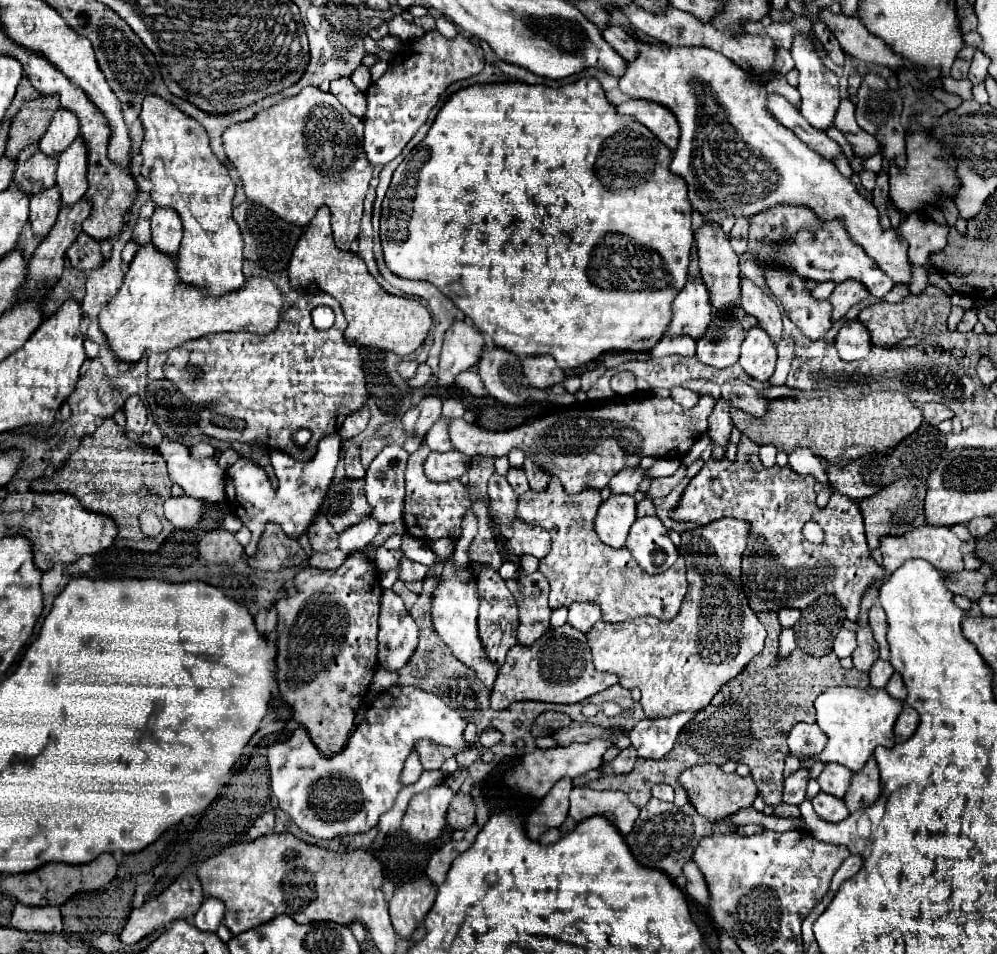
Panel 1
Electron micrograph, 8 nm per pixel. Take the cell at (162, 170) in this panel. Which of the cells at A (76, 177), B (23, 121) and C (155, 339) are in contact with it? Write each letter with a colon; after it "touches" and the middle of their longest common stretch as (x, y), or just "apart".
A: apart
B: apart
C: touches (202, 286)

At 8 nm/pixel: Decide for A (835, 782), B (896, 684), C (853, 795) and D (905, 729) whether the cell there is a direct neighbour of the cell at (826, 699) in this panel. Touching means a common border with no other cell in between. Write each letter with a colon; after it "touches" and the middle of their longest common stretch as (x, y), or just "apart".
A: touches (840, 764)
B: touches (893, 696)
C: touches (864, 764)
D: touches (894, 723)

